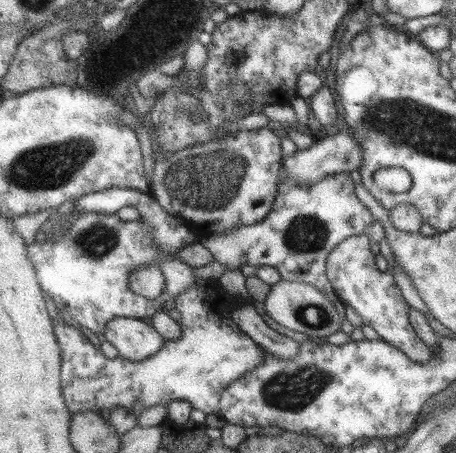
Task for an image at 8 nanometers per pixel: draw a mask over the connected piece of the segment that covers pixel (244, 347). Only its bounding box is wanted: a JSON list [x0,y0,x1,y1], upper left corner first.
[53,289,264,415]

